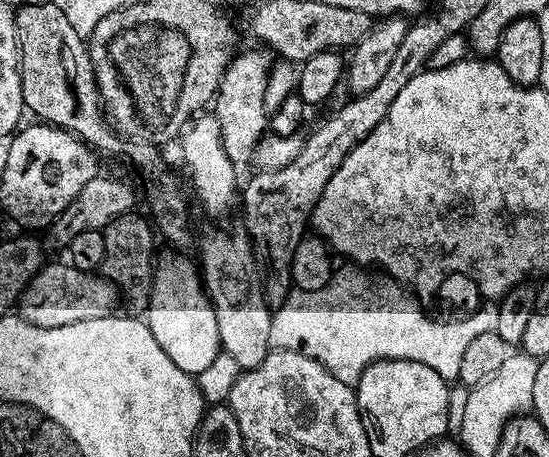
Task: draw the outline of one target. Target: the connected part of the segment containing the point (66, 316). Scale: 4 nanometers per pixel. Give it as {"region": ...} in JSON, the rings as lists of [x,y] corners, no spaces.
{"region":[[[43,264],[29,281],[16,306],[17,316],[40,327],[68,327],[68,323],[84,323],[84,319],[104,319],[120,305],[118,289],[97,272],[85,273],[75,265]]]}

